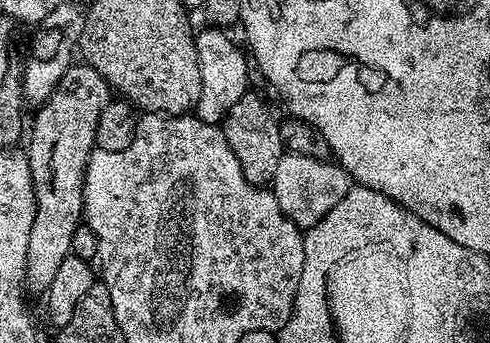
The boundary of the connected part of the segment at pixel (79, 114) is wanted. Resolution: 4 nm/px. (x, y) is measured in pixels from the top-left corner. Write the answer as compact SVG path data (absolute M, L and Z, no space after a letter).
M71 64L50 99L37 107L34 127L28 130L28 157L36 196L36 216L26 241L24 286L29 293L31 290L38 296L45 295L60 264L64 264L71 253L72 232L83 225L82 185L86 179L86 165L96 148L94 137L100 112L104 112L111 100L112 88L100 72L85 64Z

